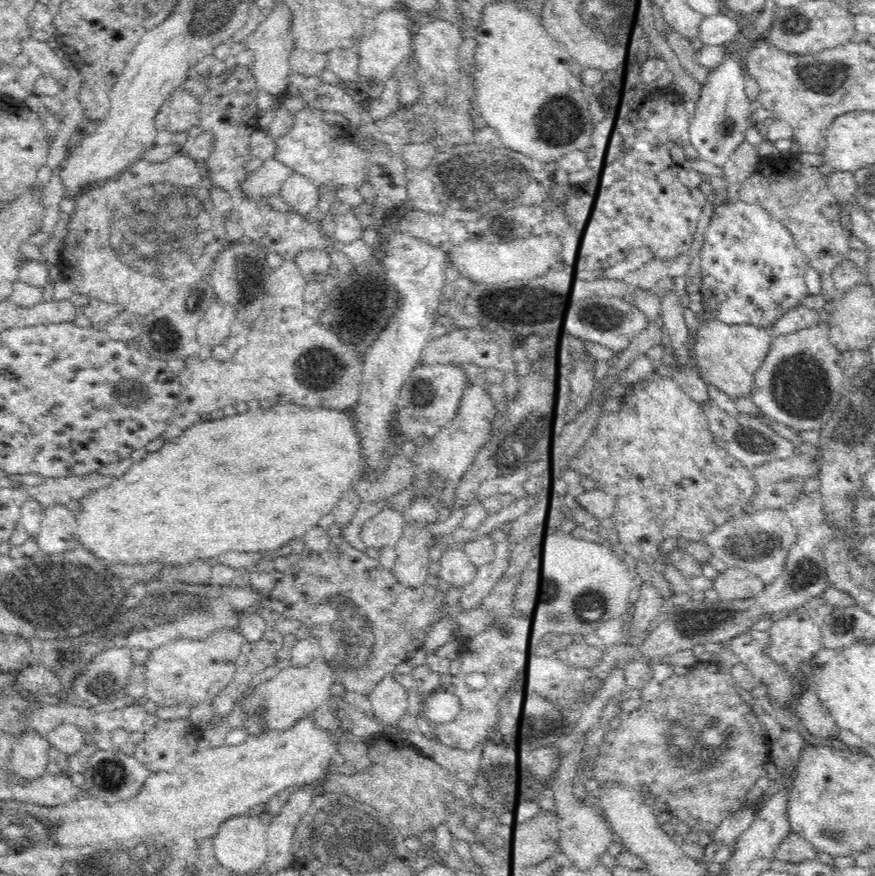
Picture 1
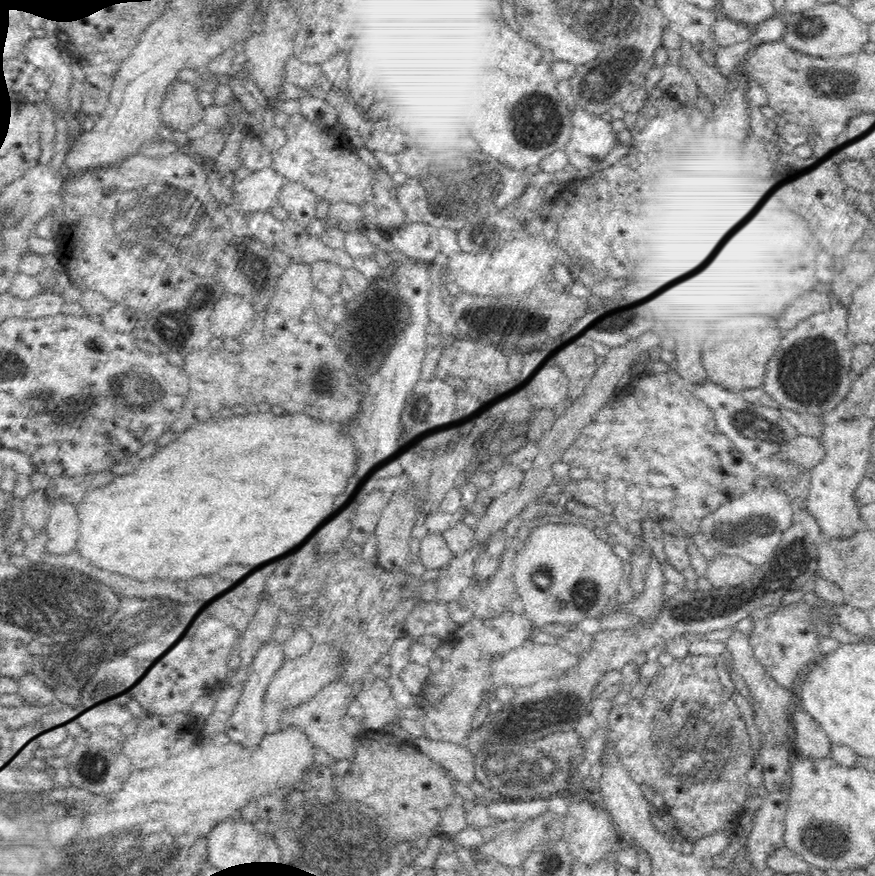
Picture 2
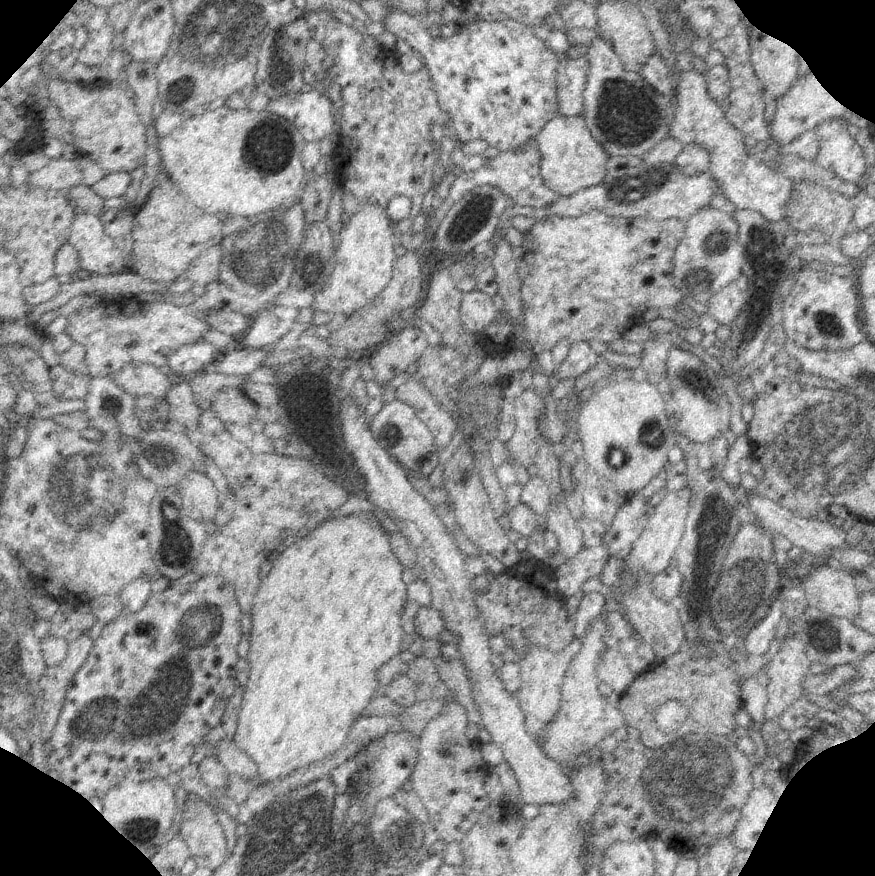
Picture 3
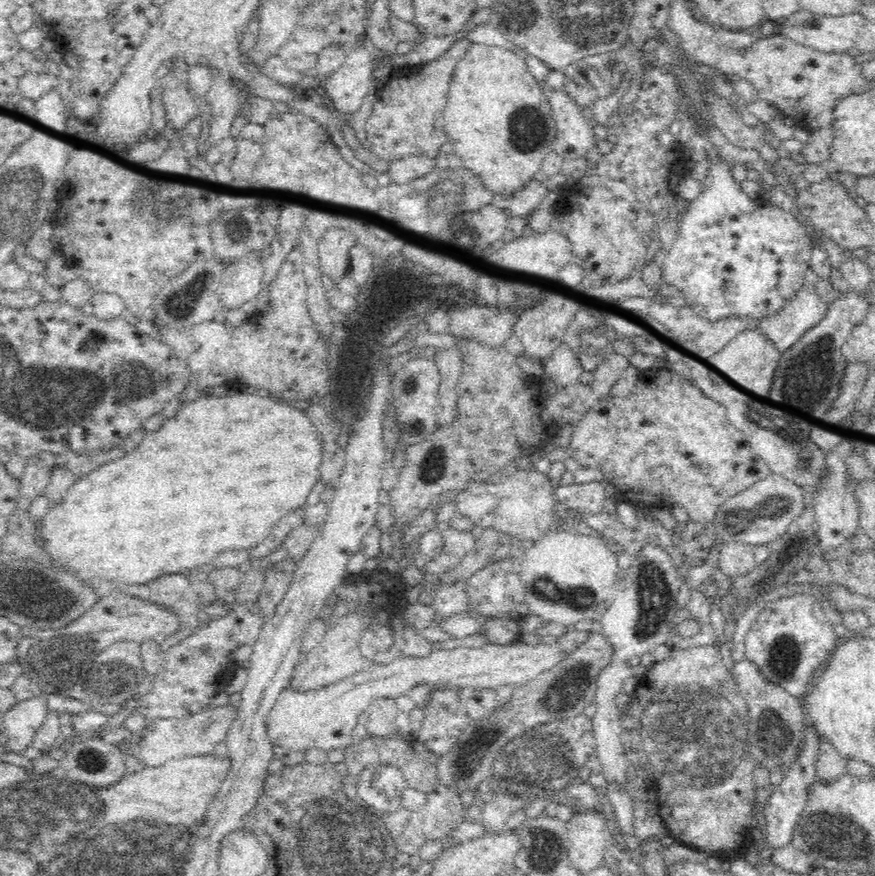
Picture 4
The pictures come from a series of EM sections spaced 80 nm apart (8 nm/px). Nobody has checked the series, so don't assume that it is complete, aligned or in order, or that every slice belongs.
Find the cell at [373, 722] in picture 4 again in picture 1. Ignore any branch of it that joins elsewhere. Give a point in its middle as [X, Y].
[388, 699]

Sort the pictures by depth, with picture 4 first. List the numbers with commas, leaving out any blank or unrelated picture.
4, 3, 2, 1

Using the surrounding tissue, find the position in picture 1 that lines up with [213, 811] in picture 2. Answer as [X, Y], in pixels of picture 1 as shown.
[221, 809]

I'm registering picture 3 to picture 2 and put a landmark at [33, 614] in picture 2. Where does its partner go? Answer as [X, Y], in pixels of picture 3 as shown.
[290, 846]

